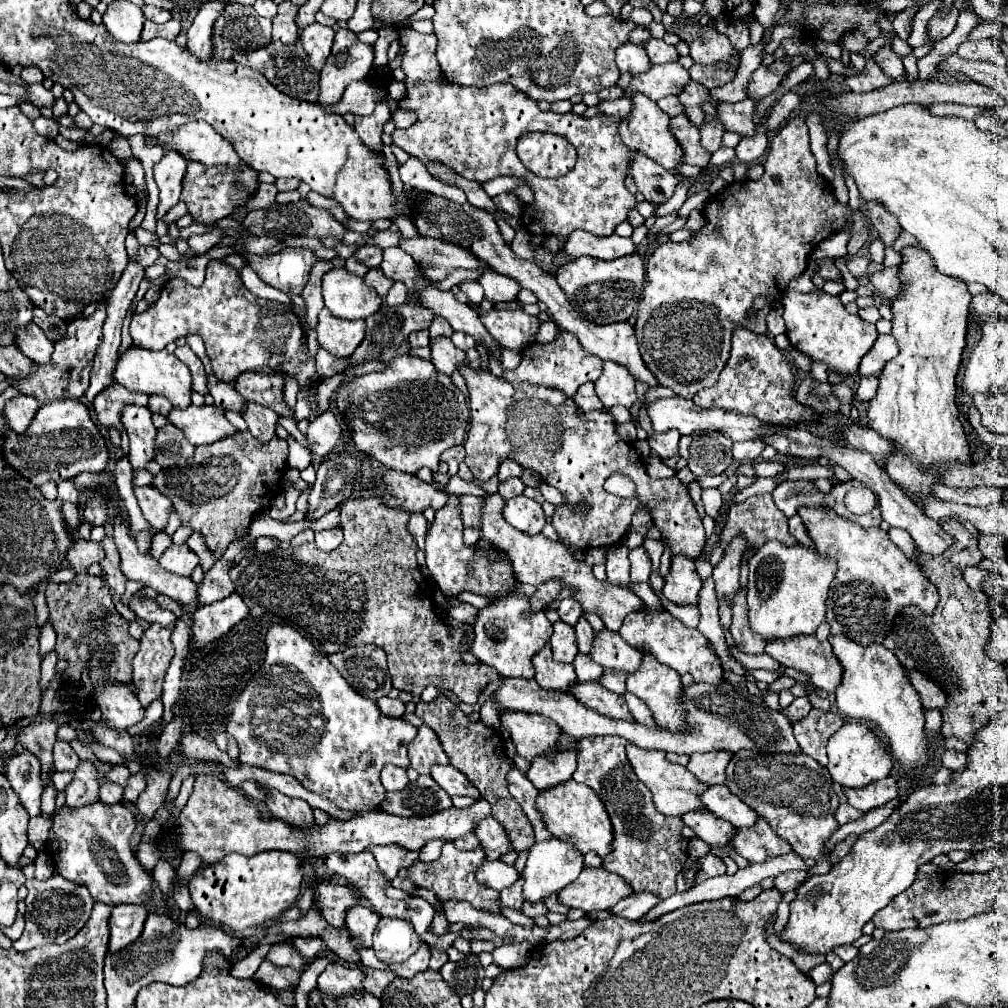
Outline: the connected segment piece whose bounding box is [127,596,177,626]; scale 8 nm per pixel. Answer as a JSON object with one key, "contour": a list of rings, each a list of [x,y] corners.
{"contour":[[[133,596],[127,606],[143,620],[147,622],[159,622],[163,626],[175,626],[177,624],[177,616],[165,608],[161,608],[155,598],[147,598],[147,596]]]}

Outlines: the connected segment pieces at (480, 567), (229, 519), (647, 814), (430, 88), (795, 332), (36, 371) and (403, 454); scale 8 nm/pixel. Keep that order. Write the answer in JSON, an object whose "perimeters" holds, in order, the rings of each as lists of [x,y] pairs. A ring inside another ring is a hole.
{"perimeters":[[[[449,494],[449,502],[437,510],[435,514],[435,522],[431,524],[429,532],[427,532],[427,540],[425,540],[425,554],[427,554],[427,568],[429,574],[433,576],[433,580],[437,582],[437,586],[441,588],[441,592],[445,596],[455,596],[459,592],[475,592],[475,594],[483,594],[483,596],[497,596],[497,594],[505,594],[509,590],[513,590],[513,568],[511,562],[505,554],[505,560],[493,564],[487,562],[485,558],[477,558],[475,556],[475,546],[467,548],[461,540],[463,536],[463,522],[461,522],[461,514],[457,510],[457,494]]],[[[237,432],[233,438],[221,438],[213,444],[195,448],[193,458],[185,462],[161,468],[151,484],[173,502],[183,524],[191,524],[193,530],[205,538],[213,558],[219,560],[235,540],[235,530],[247,528],[257,512],[271,506],[279,492],[279,478],[283,482],[285,460],[287,440],[275,436],[263,444],[249,432]]],[[[595,736],[581,738],[579,744],[581,752],[573,780],[595,790],[613,824],[611,852],[603,858],[603,868],[619,874],[633,888],[633,892],[651,892],[661,900],[669,898],[675,892],[675,876],[687,860],[689,840],[683,836],[683,820],[657,812],[653,800],[649,798],[649,790],[645,790],[645,784],[629,766],[625,756],[625,738]]],[[[401,30],[399,34],[399,44],[405,48],[405,58],[401,62],[403,72],[407,74],[405,86],[407,86],[407,98],[399,102],[401,108],[409,108],[417,114],[417,122],[407,128],[407,130],[395,130],[393,132],[393,142],[403,148],[409,156],[415,156],[421,162],[439,162],[459,176],[467,180],[477,180],[485,182],[495,176],[517,176],[527,182],[527,186],[533,190],[533,208],[523,208],[521,222],[529,234],[535,236],[545,236],[545,234],[555,234],[567,238],[573,230],[583,228],[587,232],[593,232],[597,236],[611,236],[615,228],[627,220],[627,214],[631,208],[635,208],[635,196],[625,188],[625,178],[629,174],[629,154],[633,154],[621,140],[619,136],[619,120],[617,118],[605,118],[595,116],[595,118],[583,118],[573,112],[567,114],[555,114],[555,112],[541,112],[539,106],[521,94],[513,84],[493,84],[489,88],[463,88],[455,86],[449,82],[439,82],[441,70],[435,58],[435,46],[437,38],[433,34],[419,34],[415,30]],[[527,132],[555,132],[561,136],[567,136],[571,144],[577,148],[577,166],[565,174],[563,178],[539,178],[533,172],[529,172],[523,162],[519,160],[515,146],[517,138],[527,134]]],[[[785,290],[781,296],[783,304],[783,320],[787,324],[787,338],[791,346],[811,360],[825,362],[829,370],[839,372],[841,376],[853,376],[859,368],[861,358],[871,350],[877,340],[875,324],[861,320],[857,314],[849,314],[841,304],[839,296],[825,294],[823,290],[815,290],[809,294]]],[[[99,306],[89,318],[83,318],[83,316],[73,318],[67,326],[65,336],[55,342],[51,364],[49,366],[35,364],[33,370],[29,372],[29,378],[11,380],[11,386],[19,388],[21,394],[25,392],[29,396],[35,396],[39,402],[53,402],[53,400],[63,400],[63,398],[79,400],[85,394],[85,388],[89,386],[95,348],[99,346],[103,338],[103,332],[101,332],[103,322],[105,322],[105,306]]],[[[401,354],[393,358],[383,372],[371,372],[351,380],[345,390],[343,386],[335,392],[335,408],[341,412],[355,448],[391,470],[401,470],[407,474],[417,474],[423,466],[437,470],[439,456],[457,444],[463,444],[469,426],[469,406],[463,392],[449,380],[447,374],[435,370],[427,360],[411,354]]]]}

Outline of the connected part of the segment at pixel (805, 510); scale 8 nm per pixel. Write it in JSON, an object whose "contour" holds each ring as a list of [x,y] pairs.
{"contour":[[[801,506],[797,510],[797,514],[801,516],[803,524],[807,526],[807,532],[811,536],[811,540],[815,542],[817,550],[821,550],[821,554],[829,554],[839,562],[829,598],[827,598],[827,622],[831,624],[831,634],[847,634],[851,640],[869,644],[869,642],[883,642],[883,638],[887,636],[887,632],[893,626],[893,618],[897,616],[897,612],[903,606],[915,604],[919,606],[925,614],[931,614],[933,608],[937,606],[937,588],[921,574],[921,568],[917,562],[909,560],[887,536],[887,532],[883,532],[881,528],[861,528],[859,524],[853,524],[841,516],[837,516],[837,512],[833,508],[823,508],[823,506]]]}

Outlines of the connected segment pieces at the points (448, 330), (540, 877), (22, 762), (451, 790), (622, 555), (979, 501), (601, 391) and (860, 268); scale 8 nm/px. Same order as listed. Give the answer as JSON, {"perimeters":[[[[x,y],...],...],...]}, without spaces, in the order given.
{"perimeters":[[[[435,316],[433,320],[435,320],[435,322],[431,324],[431,338],[437,338],[437,336],[451,336],[451,334],[453,334],[453,328],[449,326],[449,322],[445,322],[445,318]]],[[[559,838],[545,840],[545,842],[535,842],[533,848],[529,848],[529,858],[527,858],[527,868],[523,872],[525,886],[523,894],[527,902],[541,902],[545,896],[559,892],[565,884],[577,880],[577,876],[583,870],[583,854],[573,846],[573,842],[563,842]]],[[[23,750],[21,754],[13,754],[7,764],[9,764],[9,774],[5,776],[9,778],[15,794],[21,798],[21,804],[25,806],[29,816],[37,816],[43,794],[39,758],[29,750]]],[[[435,764],[431,770],[431,778],[453,798],[453,796],[471,796],[479,798],[479,790],[467,780],[465,774],[457,772],[453,766]]],[[[625,544],[617,546],[617,548],[611,548],[607,552],[607,562],[605,562],[605,568],[607,568],[607,580],[615,586],[629,586],[629,548]]],[[[937,484],[931,488],[931,494],[935,494],[939,500],[967,506],[991,506],[1001,502],[1001,494],[995,488],[947,488],[943,484]]],[[[605,362],[603,374],[595,382],[595,392],[605,408],[625,406],[631,408],[637,402],[635,378],[617,362]]],[[[847,256],[847,258],[845,258],[845,264],[847,264],[847,268],[849,268],[849,272],[851,272],[853,276],[857,276],[857,278],[867,276],[869,258],[865,258],[865,256]]]]}

